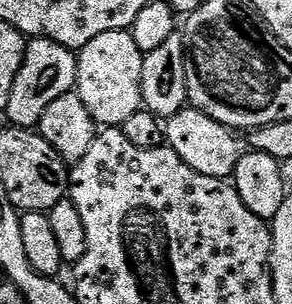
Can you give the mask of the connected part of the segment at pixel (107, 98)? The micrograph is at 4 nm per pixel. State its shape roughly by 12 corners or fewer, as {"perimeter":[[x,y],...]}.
{"perimeter":[[130,31],[78,49],[77,94],[99,126],[143,108]]}

